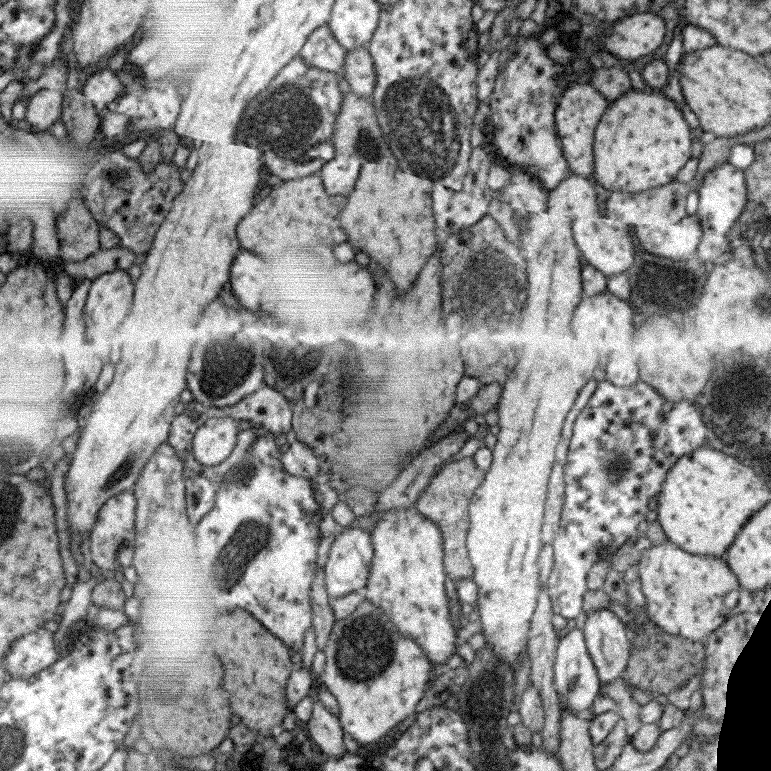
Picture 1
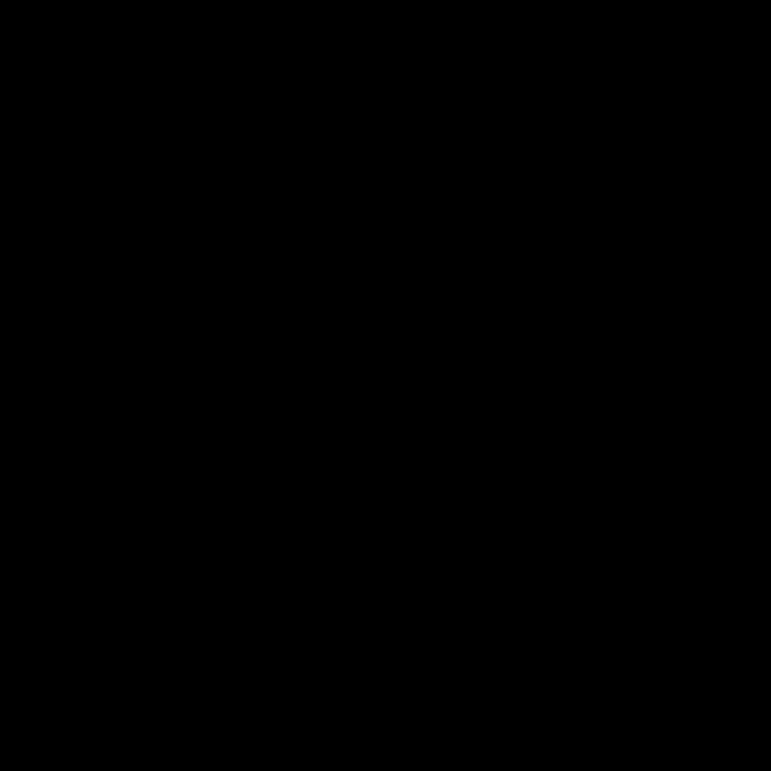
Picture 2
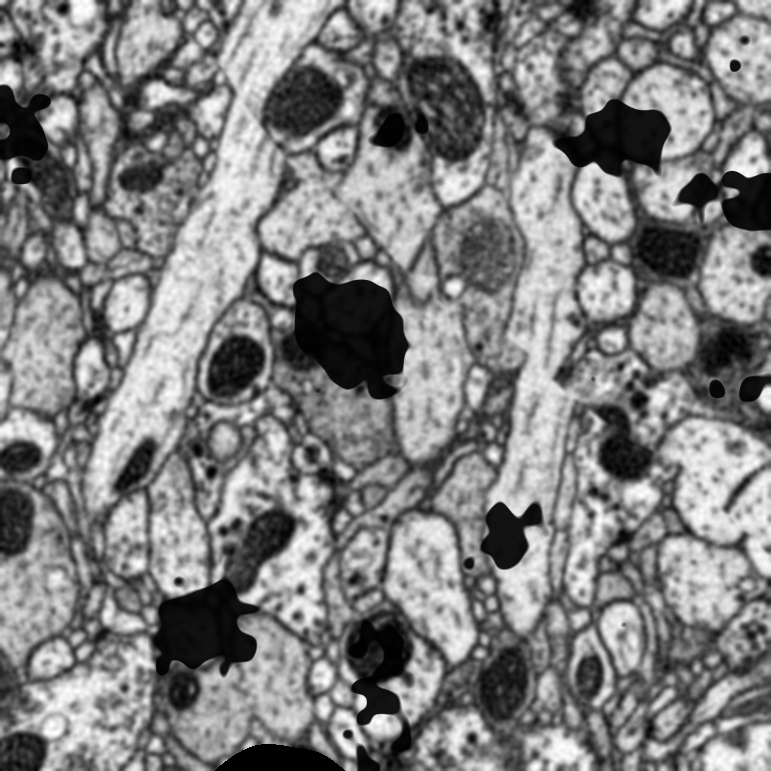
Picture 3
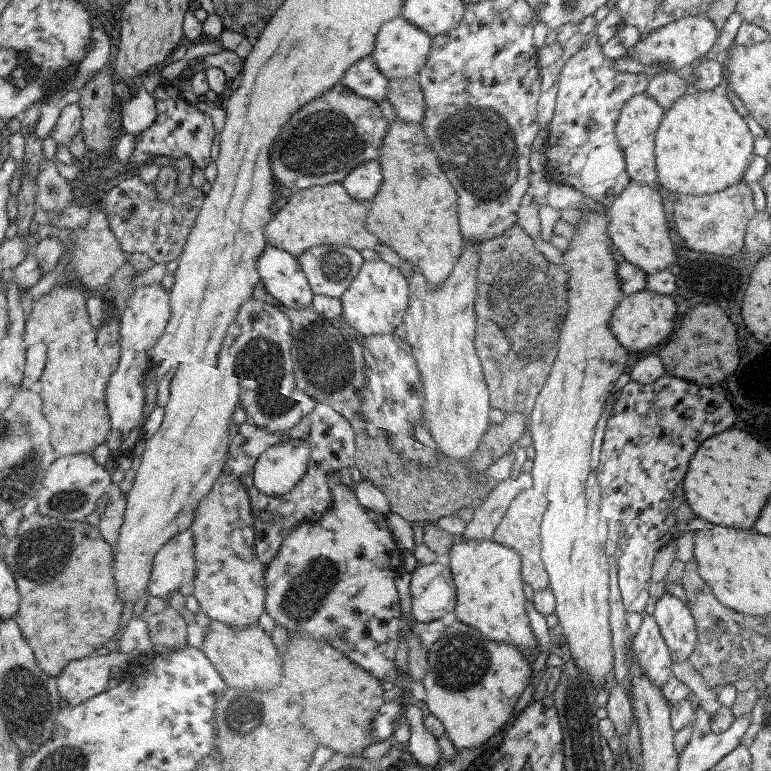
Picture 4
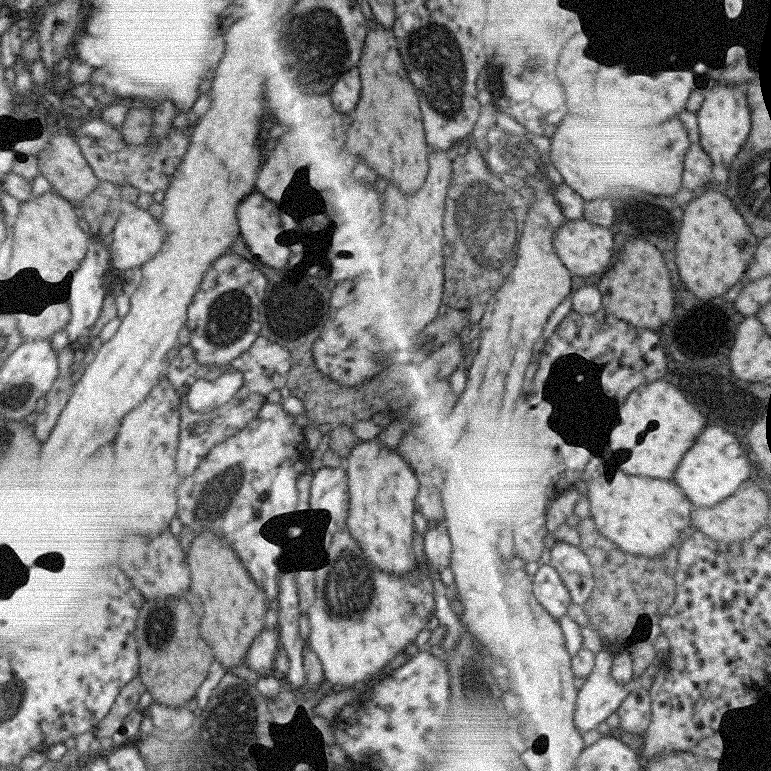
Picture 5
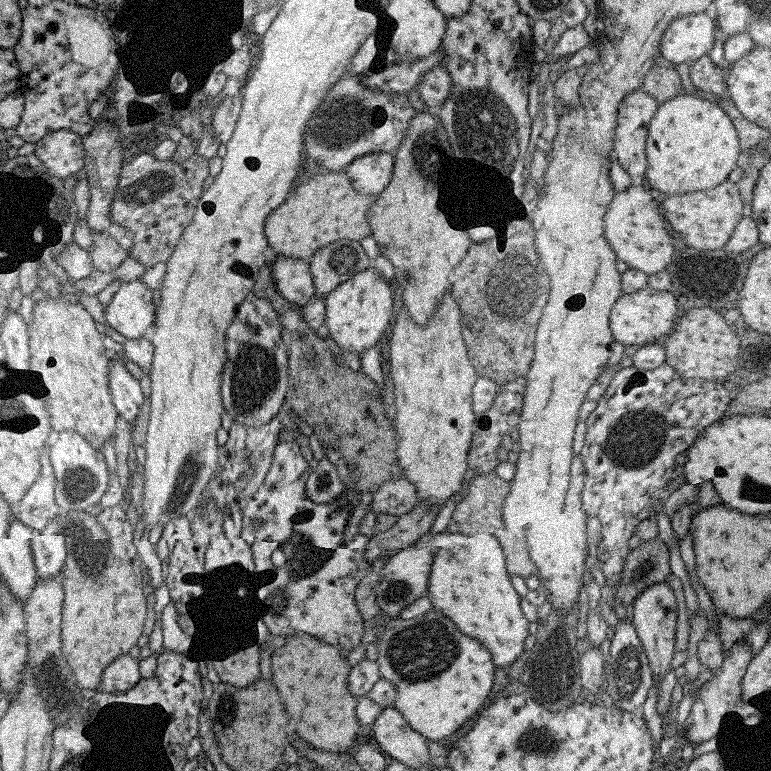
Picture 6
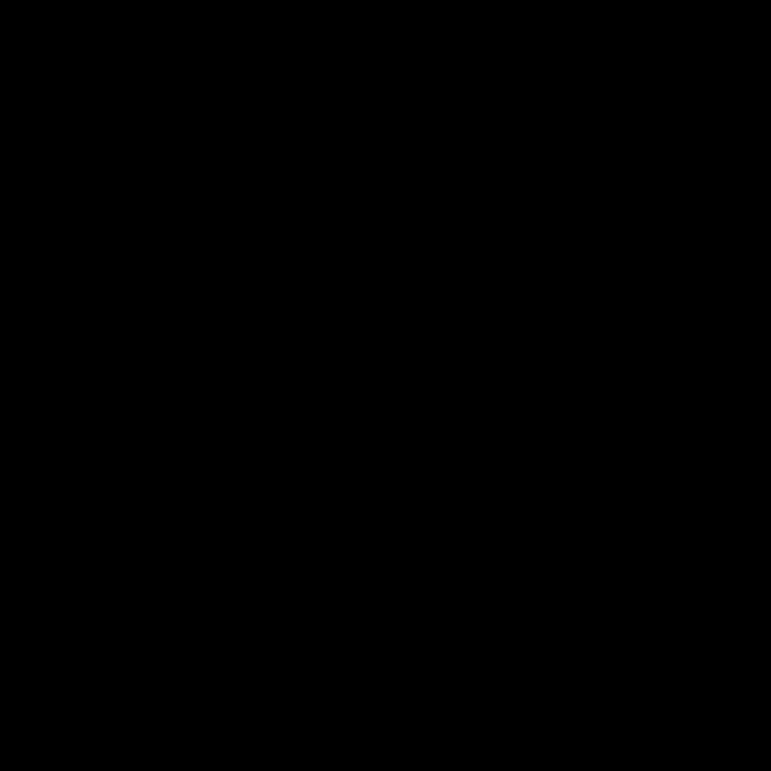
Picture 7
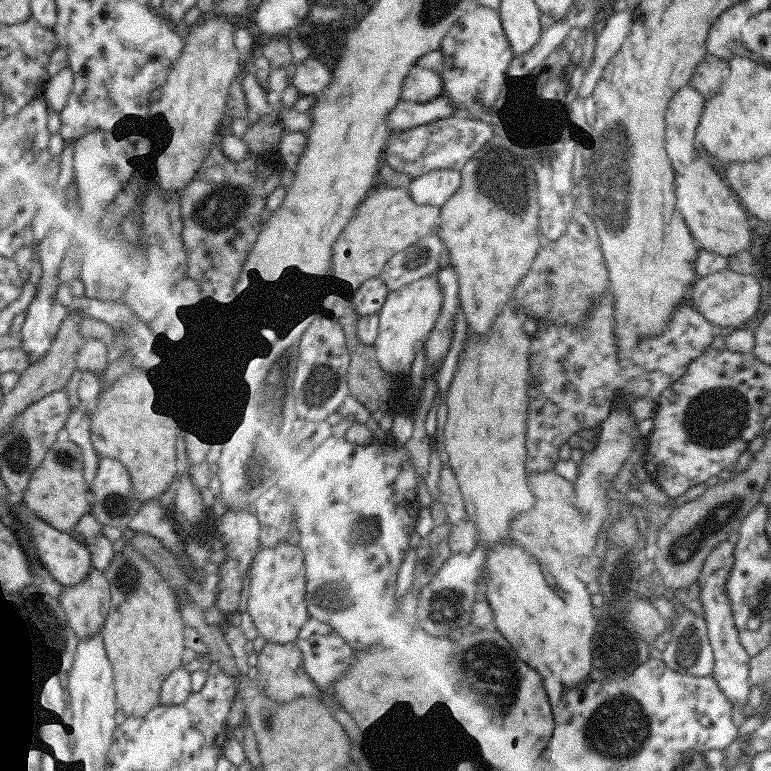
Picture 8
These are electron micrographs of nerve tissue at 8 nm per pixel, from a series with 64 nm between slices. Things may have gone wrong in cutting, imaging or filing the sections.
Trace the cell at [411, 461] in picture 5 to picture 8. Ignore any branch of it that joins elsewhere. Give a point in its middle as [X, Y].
[569, 544]

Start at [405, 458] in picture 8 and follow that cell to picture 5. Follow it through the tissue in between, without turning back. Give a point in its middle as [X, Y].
[247, 483]

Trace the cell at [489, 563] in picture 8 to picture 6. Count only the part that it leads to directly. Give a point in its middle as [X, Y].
[470, 584]

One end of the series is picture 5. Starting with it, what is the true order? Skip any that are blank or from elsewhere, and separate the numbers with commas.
5, 4, 1, 3, 6, 8

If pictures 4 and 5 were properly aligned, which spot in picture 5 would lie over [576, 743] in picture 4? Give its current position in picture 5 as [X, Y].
[472, 700]

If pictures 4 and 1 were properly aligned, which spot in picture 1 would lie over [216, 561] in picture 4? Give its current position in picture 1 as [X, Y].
[152, 526]

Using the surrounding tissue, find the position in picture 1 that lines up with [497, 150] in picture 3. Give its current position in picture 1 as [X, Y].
[472, 176]

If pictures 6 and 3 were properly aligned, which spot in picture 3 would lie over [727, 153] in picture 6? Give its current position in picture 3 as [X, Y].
[702, 124]

